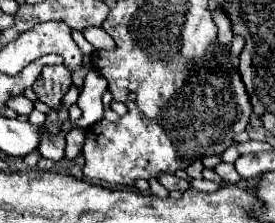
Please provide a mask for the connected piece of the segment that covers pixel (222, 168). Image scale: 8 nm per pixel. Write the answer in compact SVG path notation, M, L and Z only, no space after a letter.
M220 163L214 167L214 171L224 179L224 183L238 183L242 179L232 163Z

